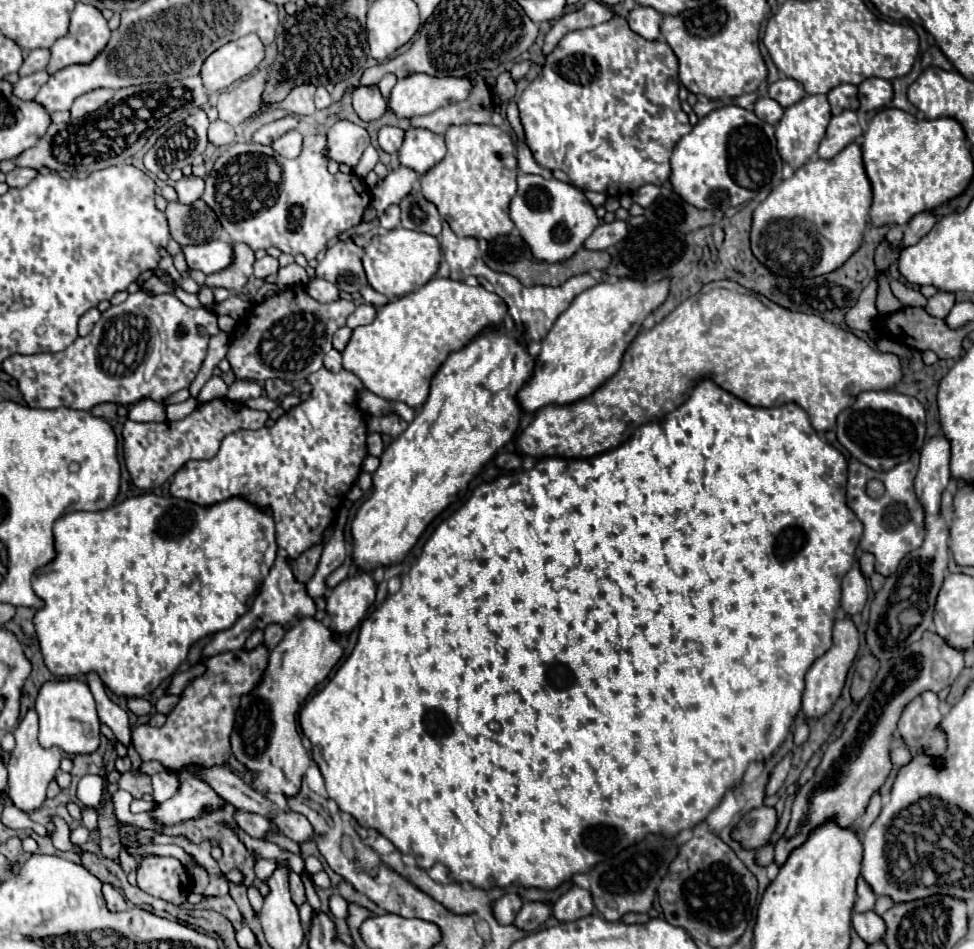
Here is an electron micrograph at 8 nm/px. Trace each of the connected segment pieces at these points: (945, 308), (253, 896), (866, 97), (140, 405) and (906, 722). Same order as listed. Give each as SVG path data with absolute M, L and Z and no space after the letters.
M938 292L932 298L928 298L926 310L928 310L928 314L932 314L936 318L946 318L946 314L952 310L952 306L954 306L954 294Z
M252 884L250 888L248 888L248 900L250 900L250 904L252 904L252 908L254 908L254 912L256 912L256 918L260 918L260 910L262 910L262 894L260 894L260 890L258 890L258 886L256 884Z
M866 78L858 88L860 88L858 98L860 98L860 110L862 112L884 108L894 98L892 82L884 80L884 78Z
M150 399L136 402L130 408L128 418L130 420L136 420L136 422L164 422L167 420L164 406Z
M924 692L914 698L902 712L898 722L898 734L906 748L924 750L934 758L936 766L944 764L946 734L940 730L940 700L934 692Z

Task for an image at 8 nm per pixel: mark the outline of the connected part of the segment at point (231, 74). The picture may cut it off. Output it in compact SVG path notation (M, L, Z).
M246 34L234 42L214 50L200 70L200 78L208 92L220 92L236 80L248 76L264 60L264 44L256 34Z

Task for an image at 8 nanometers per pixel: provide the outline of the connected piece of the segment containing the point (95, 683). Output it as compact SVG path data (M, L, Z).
M88 674L88 686L92 690L92 696L96 700L96 708L98 708L98 716L100 722L106 724L112 734L118 738L118 742L122 742L126 748L130 746L132 740L132 732L130 732L130 724L128 724L128 714L116 706L114 702L110 702L110 698L106 696L106 688L100 682L98 674Z

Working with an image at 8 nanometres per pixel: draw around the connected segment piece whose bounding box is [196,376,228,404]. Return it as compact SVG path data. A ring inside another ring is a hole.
M212 376L204 384L204 388L200 390L200 394L198 394L196 400L202 404L202 402L210 402L212 398L224 398L226 396L226 390L228 390L228 386L224 384L224 380L220 376Z

